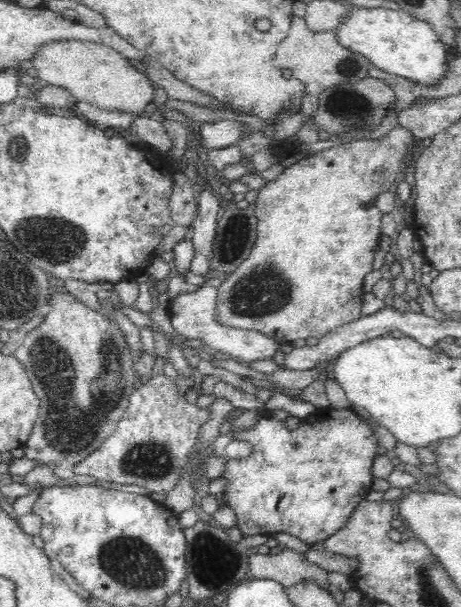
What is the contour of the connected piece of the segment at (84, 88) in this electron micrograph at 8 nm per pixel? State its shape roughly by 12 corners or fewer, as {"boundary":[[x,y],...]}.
{"boundary":[[36,48],[38,77],[76,100],[144,116],[154,86],[117,50]]}

